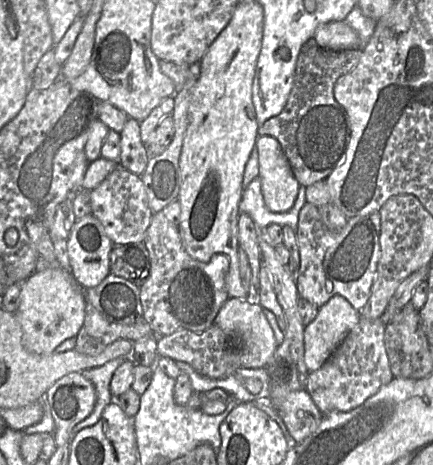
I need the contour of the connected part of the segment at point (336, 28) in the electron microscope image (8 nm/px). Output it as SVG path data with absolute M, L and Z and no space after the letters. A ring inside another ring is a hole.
M345 20L320 25L313 38L320 47L330 50L344 50L360 46L356 31Z

